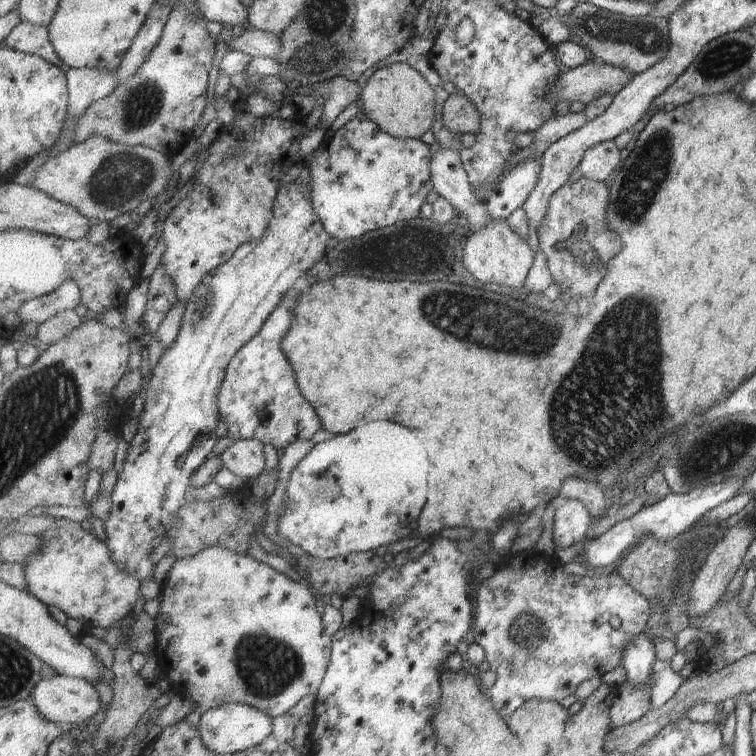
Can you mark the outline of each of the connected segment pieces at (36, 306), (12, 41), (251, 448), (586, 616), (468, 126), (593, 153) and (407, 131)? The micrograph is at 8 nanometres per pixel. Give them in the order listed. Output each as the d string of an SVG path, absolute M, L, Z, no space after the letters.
M69 281L55 292L30 300L22 309L22 317L28 326L34 329L41 323L56 317L60 312L73 310L81 303L81 289L76 282Z
M23 21L13 29L5 45L18 51L43 57L59 68L67 70L64 62L55 52L50 37L50 30L47 27L37 26L33 23Z
M257 439L235 441L220 455L220 460L229 471L243 480L259 478L265 468L265 450L263 443Z
M521 551L520 553L514 553L507 561L496 563L494 575L483 580L478 587L476 619L474 629L472 630L474 642L480 644L485 649L486 661L497 676L495 684L486 692L491 696L500 715L506 720L528 700L547 699L561 702L565 696L576 694L577 687L583 681L596 676L602 677L603 674L611 672L613 668L617 668L624 650L624 642L636 634L643 633L647 616L651 614L647 612L646 598L643 598L641 593L635 592L635 589L631 588L630 584L625 582L619 575L608 573L607 571L602 572L599 576L591 577L573 575L567 574L562 566L554 556L548 557L538 552Z
M463 92L450 94L449 98L440 108L443 126L457 135L471 133L476 136L480 131L482 114Z
M613 140L596 144L585 153L579 166L580 172L583 176L593 177L593 180L612 178L619 164L619 151Z
M393 63L377 69L361 92L361 106L369 120L398 139L419 139L431 130L438 111L435 90L423 74L408 63Z

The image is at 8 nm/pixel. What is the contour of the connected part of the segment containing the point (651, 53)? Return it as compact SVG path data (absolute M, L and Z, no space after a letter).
M589 2L575 5L570 15L558 13L554 15L567 24L571 39L588 46L597 59L607 64L617 65L629 71L632 76L659 62L669 48L668 22L665 18L651 15L628 17L602 10Z

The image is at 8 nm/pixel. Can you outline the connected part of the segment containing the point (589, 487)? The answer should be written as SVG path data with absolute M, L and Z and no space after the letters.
M575 477L569 478L569 480L565 480L559 495L565 499L582 500L592 512L594 520L608 514L605 511L603 487L598 482L593 482L593 480L581 480L581 478Z

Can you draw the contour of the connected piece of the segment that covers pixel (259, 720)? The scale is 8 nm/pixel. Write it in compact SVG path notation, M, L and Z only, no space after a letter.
M225 703L203 712L197 726L205 744L215 752L238 753L261 744L274 729L273 718L258 708L243 703Z

